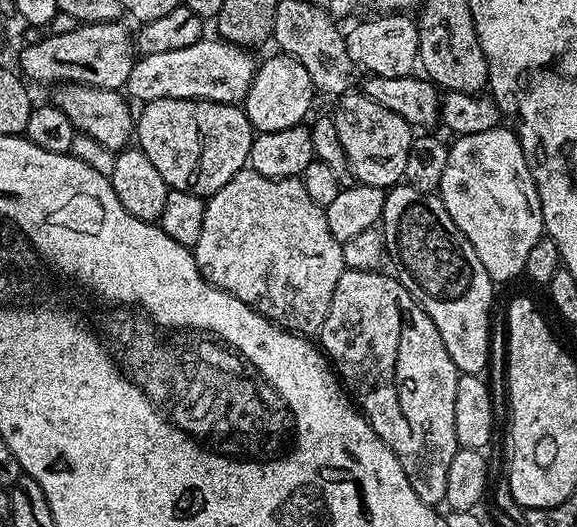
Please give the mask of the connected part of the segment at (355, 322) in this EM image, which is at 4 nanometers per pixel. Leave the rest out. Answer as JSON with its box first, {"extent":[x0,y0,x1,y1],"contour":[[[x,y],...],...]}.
{"extent":[317,269,459,508],"contour":[[[344,269],[341,280],[337,280],[337,288],[333,288],[333,300],[329,304],[329,312],[325,316],[325,324],[317,332],[317,342],[321,347],[322,353],[327,355],[327,361],[331,363],[334,371],[339,376],[339,381],[349,391],[350,397],[357,400],[361,407],[361,413],[367,419],[367,423],[381,436],[381,440],[387,447],[395,453],[409,484],[413,484],[413,492],[427,506],[436,508],[442,507],[446,503],[445,487],[449,485],[449,464],[453,456],[459,451],[457,444],[457,428],[453,428],[453,400],[457,400],[457,380],[459,379],[459,369],[453,364],[449,352],[445,352],[445,344],[433,324],[429,320],[427,313],[417,304],[417,300],[401,285],[398,277],[390,273],[379,274],[378,269],[371,270],[351,270]]]}

